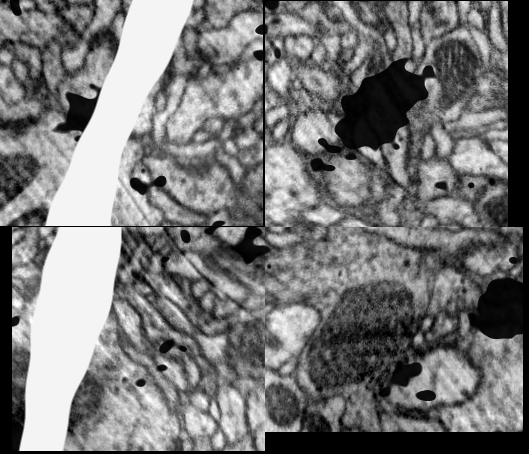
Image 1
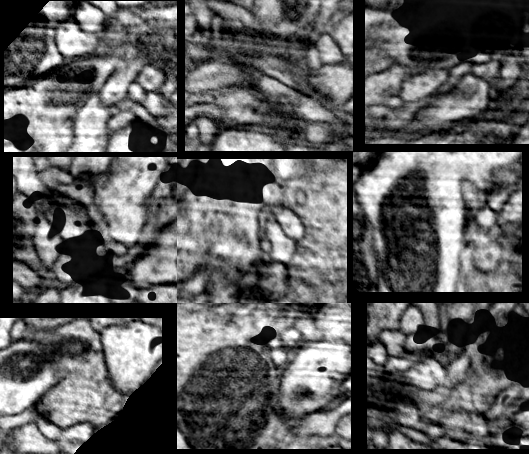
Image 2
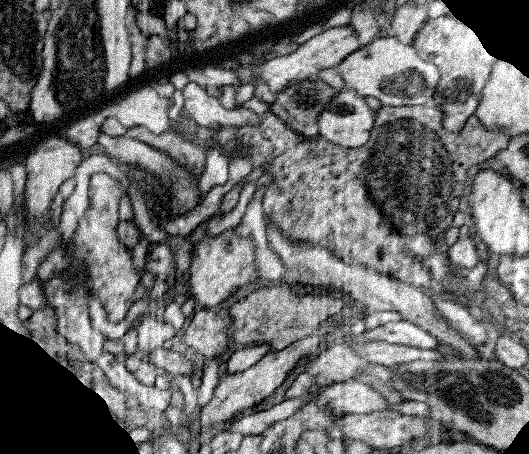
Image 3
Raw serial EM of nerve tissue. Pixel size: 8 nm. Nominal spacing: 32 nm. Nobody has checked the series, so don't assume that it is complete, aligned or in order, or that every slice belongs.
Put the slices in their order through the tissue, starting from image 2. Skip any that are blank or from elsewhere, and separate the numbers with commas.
2, 1, 3

